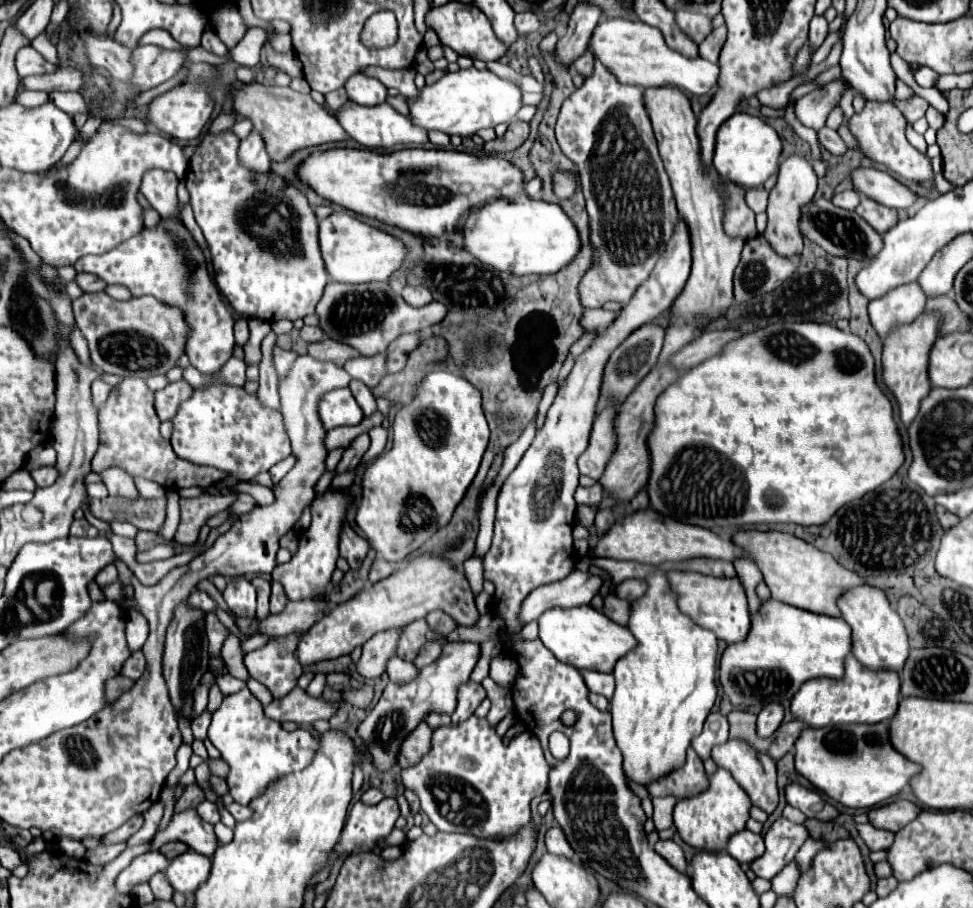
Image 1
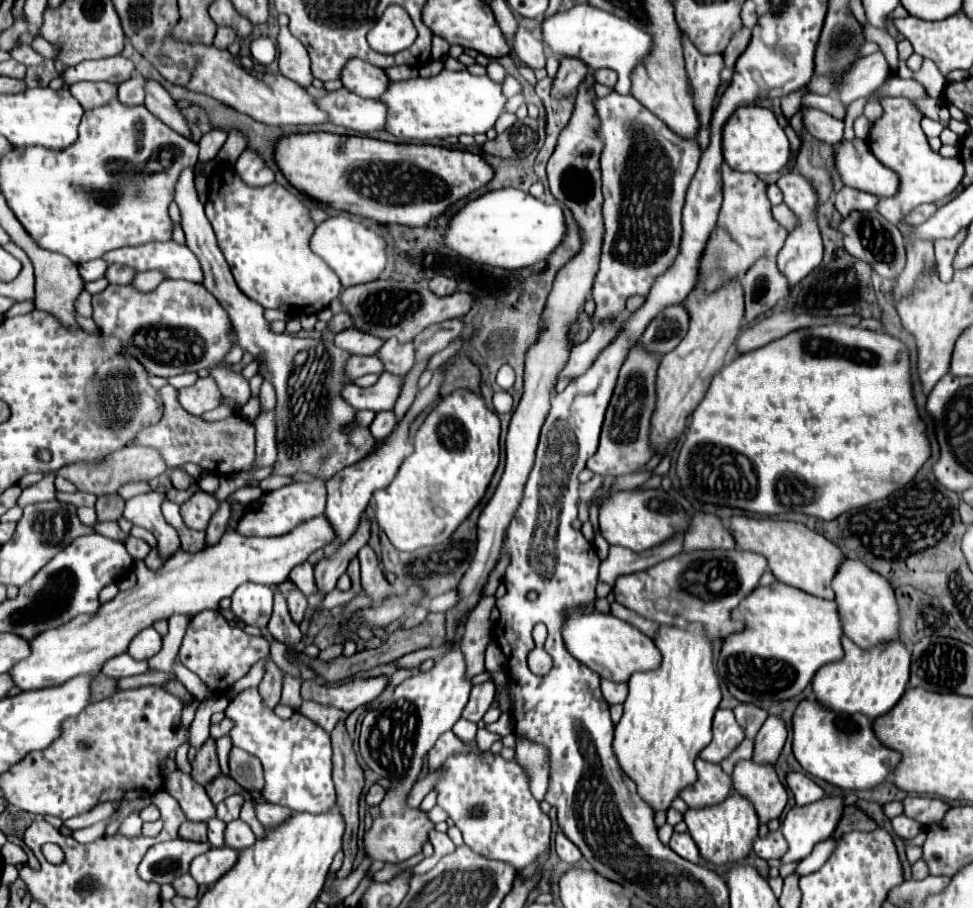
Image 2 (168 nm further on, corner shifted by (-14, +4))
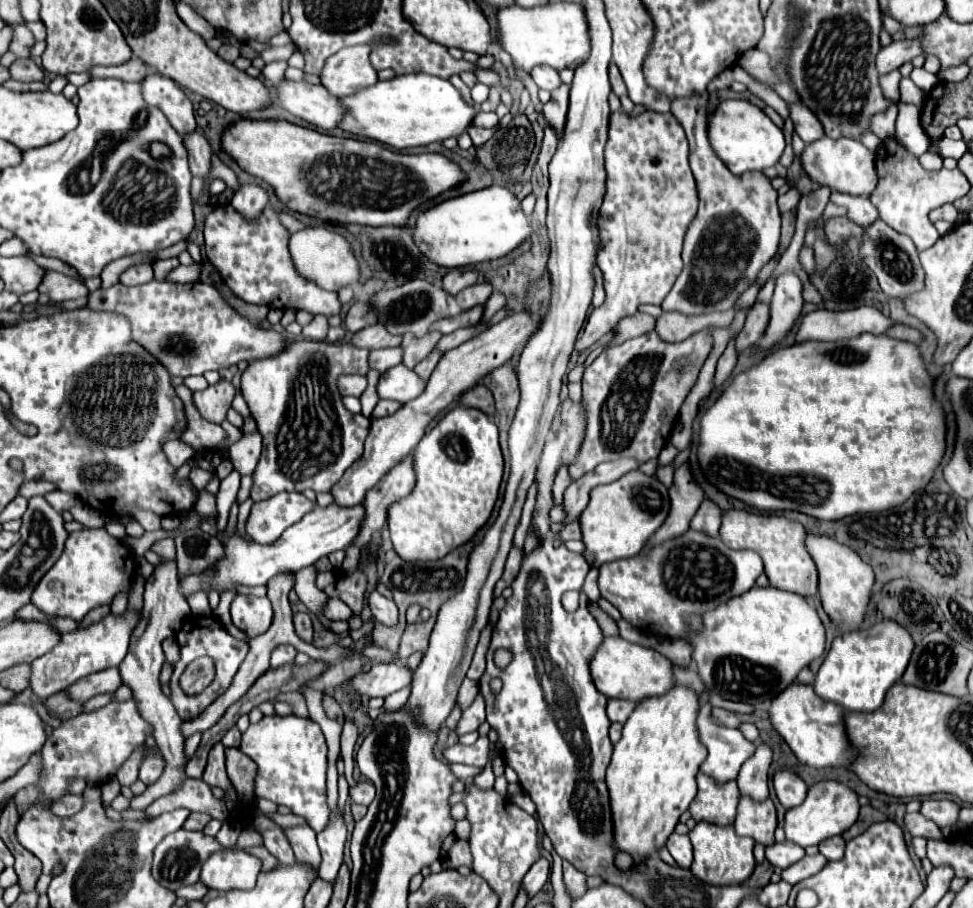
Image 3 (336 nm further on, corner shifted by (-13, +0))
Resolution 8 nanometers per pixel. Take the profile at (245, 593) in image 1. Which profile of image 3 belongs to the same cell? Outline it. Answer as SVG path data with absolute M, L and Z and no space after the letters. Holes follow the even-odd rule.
M237 594L231 602L233 624L249 638L263 634L271 626L273 608L269 598L257 598L253 594Z

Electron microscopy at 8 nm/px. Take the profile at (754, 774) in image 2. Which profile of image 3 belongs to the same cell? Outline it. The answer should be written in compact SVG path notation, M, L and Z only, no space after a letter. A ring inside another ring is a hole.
M749 796L739 798L735 830L737 834L751 836L755 842L765 846L773 844L773 832L777 828L777 812L771 798L765 802L753 802Z

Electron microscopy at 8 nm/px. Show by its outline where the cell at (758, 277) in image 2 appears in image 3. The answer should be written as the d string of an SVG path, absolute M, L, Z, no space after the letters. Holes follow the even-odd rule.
M757 302L747 314L743 330L737 334L737 352L753 346L765 334L767 324L769 324L769 304Z

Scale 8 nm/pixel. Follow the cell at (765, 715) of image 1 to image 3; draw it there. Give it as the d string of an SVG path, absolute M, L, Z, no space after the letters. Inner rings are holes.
M759 742L755 754L743 762L737 784L741 794L753 800L765 800L769 796L769 766L773 762L773 748L767 742Z

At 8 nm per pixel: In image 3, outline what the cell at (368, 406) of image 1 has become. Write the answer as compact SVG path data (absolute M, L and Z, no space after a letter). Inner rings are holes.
M341 376L339 390L343 396L361 396L367 388L367 376Z

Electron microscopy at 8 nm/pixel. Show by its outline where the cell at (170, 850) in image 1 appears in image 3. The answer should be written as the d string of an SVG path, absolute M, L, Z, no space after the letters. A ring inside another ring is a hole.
M193 812L193 814L187 818L183 830L197 830L197 832L201 832L209 820L211 820L209 814L197 814L197 812Z

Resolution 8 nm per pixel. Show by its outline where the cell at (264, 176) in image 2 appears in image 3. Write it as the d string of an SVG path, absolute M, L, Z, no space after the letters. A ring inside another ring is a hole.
M241 184L235 192L231 204L245 216L253 218L257 216L269 202L269 194L265 188L259 188L257 184Z

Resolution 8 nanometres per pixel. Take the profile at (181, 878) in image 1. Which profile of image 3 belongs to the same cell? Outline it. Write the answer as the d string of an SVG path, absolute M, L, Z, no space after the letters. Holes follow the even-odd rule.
M219 850L201 868L201 882L207 888L227 892L233 888L253 888L261 862L243 850Z

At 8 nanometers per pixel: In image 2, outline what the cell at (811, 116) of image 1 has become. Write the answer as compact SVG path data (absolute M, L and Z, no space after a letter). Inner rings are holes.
M874 52L870 56L860 58L838 84L836 88L838 100L844 106L848 106L858 98L866 98L886 82L888 74L890 74L890 68L882 52Z

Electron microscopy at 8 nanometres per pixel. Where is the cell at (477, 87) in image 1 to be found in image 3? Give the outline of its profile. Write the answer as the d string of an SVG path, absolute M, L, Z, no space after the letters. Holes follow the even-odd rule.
M403 74L385 82L377 82L353 96L343 98L349 112L345 114L341 128L387 144L395 150L427 146L431 142L443 142L457 138L471 128L475 114L479 112L473 104L465 102L463 94L449 82L431 74Z

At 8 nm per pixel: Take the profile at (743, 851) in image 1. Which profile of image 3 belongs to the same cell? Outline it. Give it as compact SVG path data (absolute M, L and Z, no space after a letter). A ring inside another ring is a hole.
M789 840L785 842L775 842L765 850L765 858L779 868L789 868L791 864L795 864L797 860L801 860L805 856L805 850Z

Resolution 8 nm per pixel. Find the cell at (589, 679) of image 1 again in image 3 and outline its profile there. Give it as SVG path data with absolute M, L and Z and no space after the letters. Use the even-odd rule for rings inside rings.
M609 698L607 700L607 716L611 722L625 722L627 716L633 710L633 702L631 700L621 700L621 698Z

